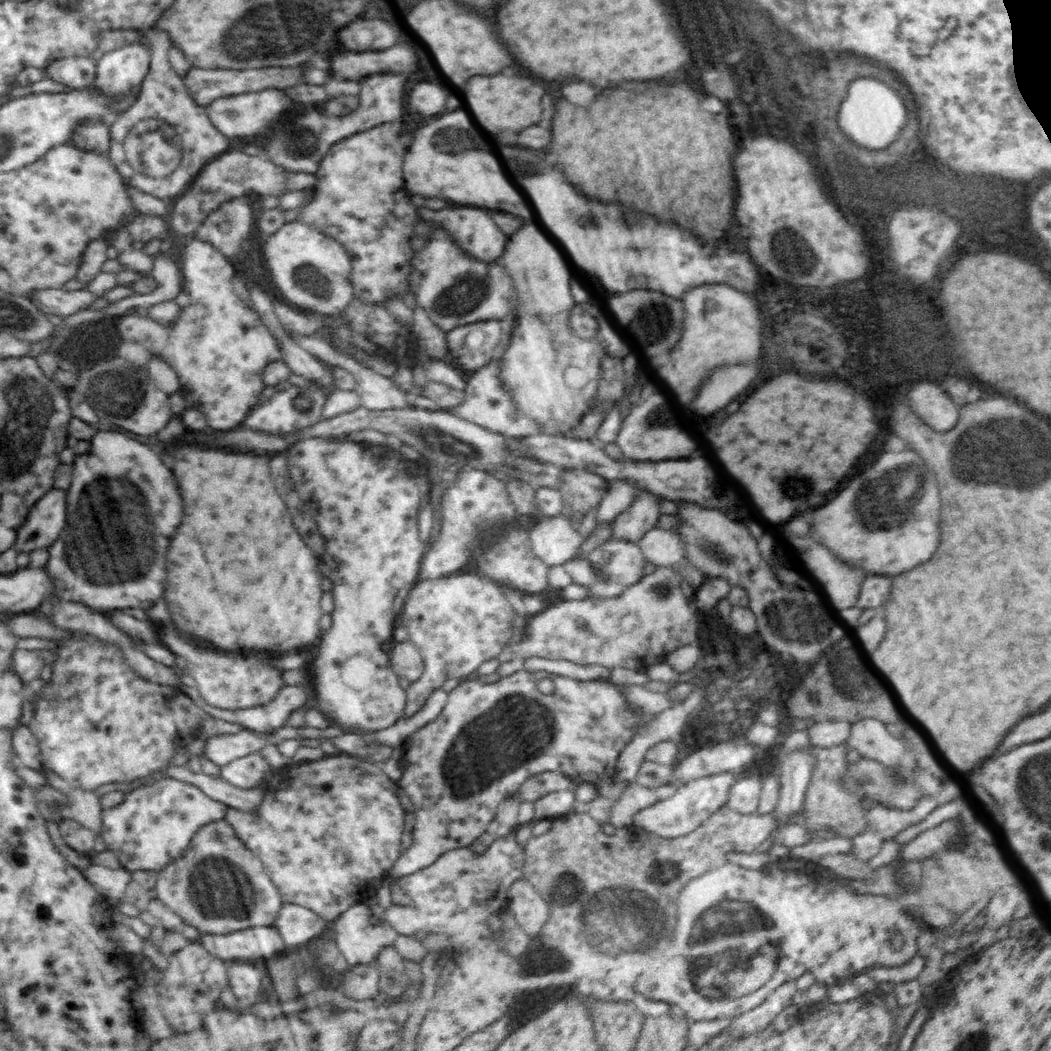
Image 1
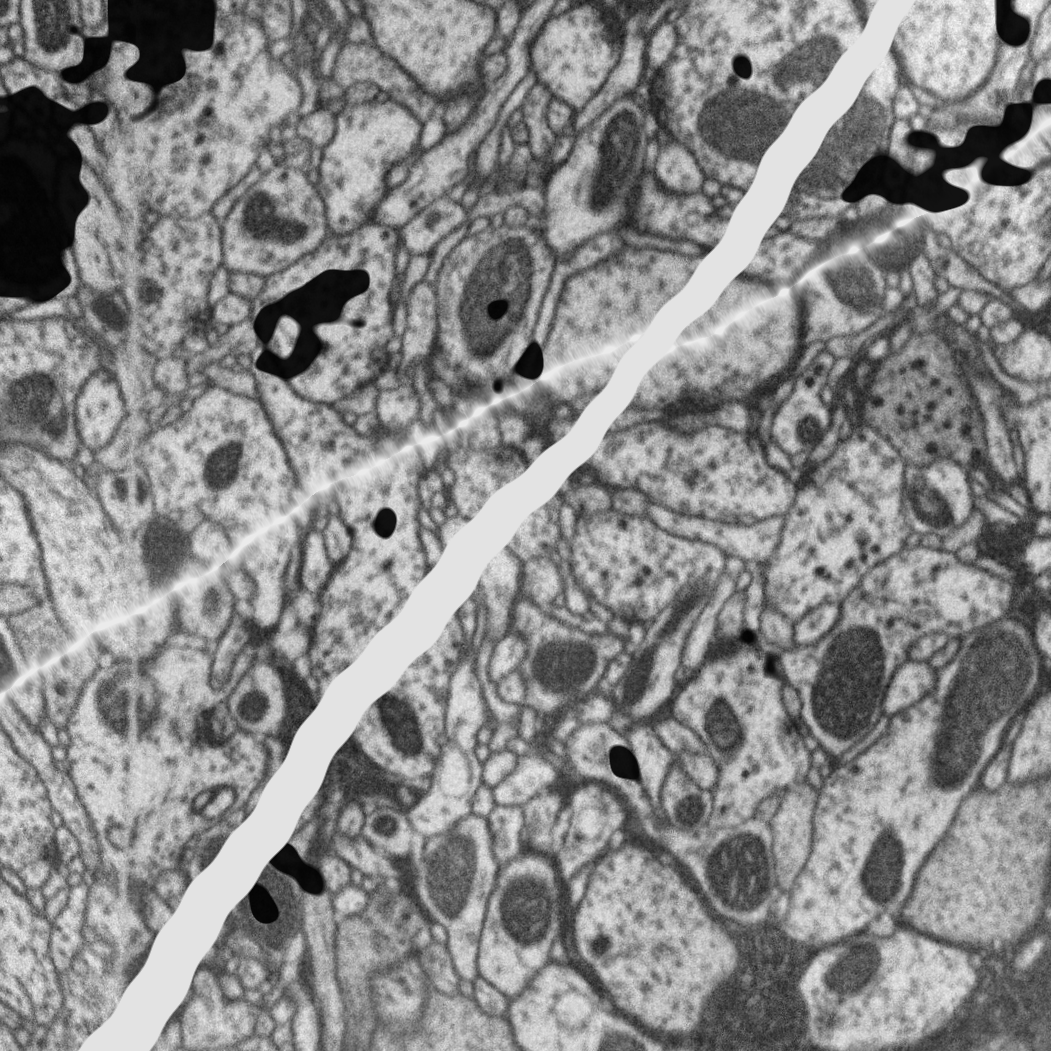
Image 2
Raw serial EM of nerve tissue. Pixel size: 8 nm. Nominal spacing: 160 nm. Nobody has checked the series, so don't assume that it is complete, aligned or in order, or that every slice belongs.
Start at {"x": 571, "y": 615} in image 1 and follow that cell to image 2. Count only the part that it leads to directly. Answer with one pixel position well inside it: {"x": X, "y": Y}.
{"x": 500, "y": 572}

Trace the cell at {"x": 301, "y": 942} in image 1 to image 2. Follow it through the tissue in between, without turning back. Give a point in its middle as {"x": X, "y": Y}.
{"x": 234, "y": 309}

